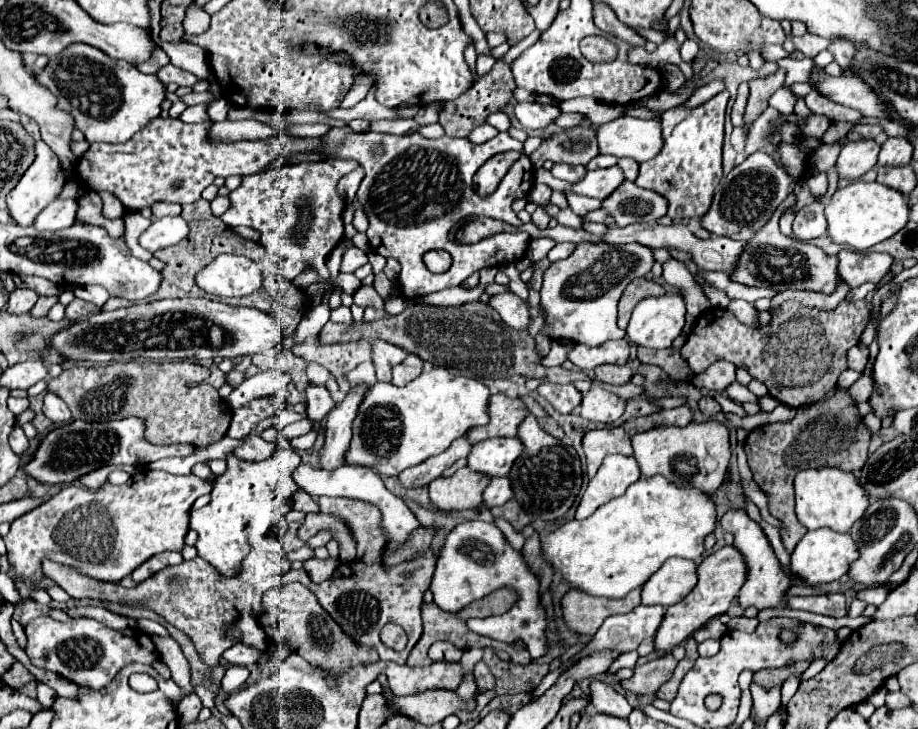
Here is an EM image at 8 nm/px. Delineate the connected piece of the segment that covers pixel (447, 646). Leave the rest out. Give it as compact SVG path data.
M434 643L428 651L428 657L432 661L460 661L462 651L452 643Z

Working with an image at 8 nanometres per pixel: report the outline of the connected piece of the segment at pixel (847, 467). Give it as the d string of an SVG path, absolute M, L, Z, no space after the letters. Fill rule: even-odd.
M836 387L814 405L798 407L796 417L786 423L770 423L756 427L744 443L748 465L754 481L768 493L768 509L782 523L780 535L788 555L792 555L806 529L794 513L794 477L808 467L838 467L842 471L860 471L866 463L870 429L862 421L848 389Z

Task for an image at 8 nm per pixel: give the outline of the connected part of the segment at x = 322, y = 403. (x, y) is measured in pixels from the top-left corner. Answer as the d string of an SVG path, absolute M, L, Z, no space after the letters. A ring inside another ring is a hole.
M310 385L310 387L306 389L306 405L308 405L306 415L308 415L308 419L312 421L312 429L314 429L316 433L320 433L320 423L322 423L322 419L324 419L326 413L334 407L334 401L332 401L328 389L326 389L326 387L318 387L318 385Z

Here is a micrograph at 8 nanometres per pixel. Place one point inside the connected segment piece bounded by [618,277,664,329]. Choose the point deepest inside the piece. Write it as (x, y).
(640, 288)

